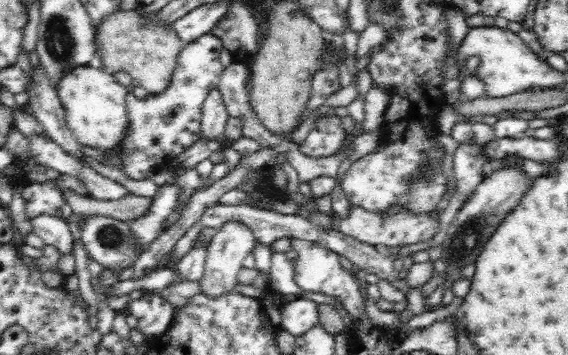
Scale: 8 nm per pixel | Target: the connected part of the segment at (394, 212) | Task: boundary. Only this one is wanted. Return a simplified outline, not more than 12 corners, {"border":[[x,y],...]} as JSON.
{"border":[[353,207],[335,228],[359,242],[389,248],[437,236],[434,211],[386,215]]}

